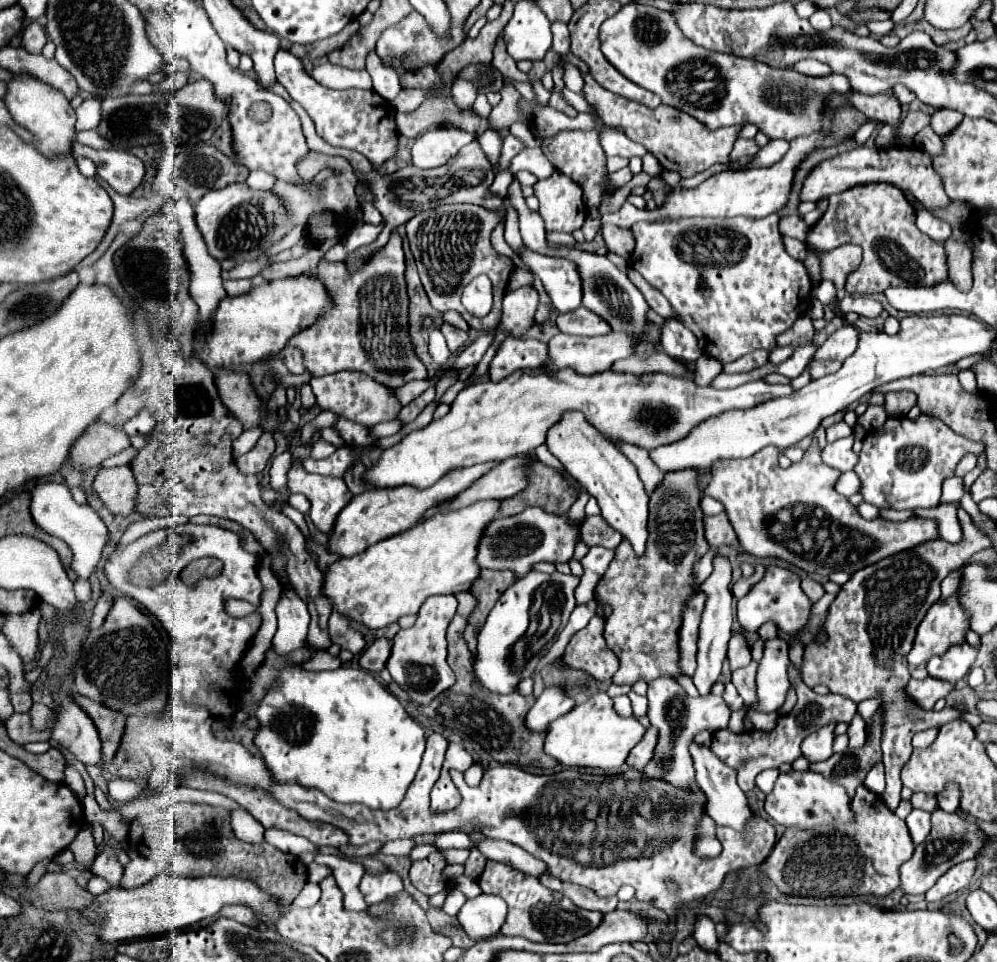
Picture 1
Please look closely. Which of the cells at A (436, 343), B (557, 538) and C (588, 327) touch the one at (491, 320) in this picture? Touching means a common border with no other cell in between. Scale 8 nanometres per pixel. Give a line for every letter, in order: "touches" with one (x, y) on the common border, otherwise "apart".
A: apart
B: apart
C: apart

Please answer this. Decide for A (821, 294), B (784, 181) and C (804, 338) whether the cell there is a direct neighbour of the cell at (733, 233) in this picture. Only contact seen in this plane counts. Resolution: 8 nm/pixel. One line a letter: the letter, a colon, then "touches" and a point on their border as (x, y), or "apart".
A: touches (811, 291)
B: touches (705, 216)
C: touches (789, 328)

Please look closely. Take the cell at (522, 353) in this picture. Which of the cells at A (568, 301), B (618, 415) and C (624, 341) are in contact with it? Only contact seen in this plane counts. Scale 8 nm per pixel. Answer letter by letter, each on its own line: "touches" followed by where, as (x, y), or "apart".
A: apart
B: touches (516, 372)
C: touches (547, 354)

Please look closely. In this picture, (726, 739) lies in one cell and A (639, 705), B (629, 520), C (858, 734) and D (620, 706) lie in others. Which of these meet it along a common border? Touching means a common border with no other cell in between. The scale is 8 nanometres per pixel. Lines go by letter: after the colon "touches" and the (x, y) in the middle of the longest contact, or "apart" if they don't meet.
A: apart
B: apart
C: touches (852, 718)
D: apart

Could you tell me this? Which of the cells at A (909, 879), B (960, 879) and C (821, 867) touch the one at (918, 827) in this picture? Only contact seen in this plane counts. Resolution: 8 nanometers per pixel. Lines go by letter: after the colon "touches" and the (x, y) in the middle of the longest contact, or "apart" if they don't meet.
A: touches (927, 831)
B: apart
C: touches (908, 832)

